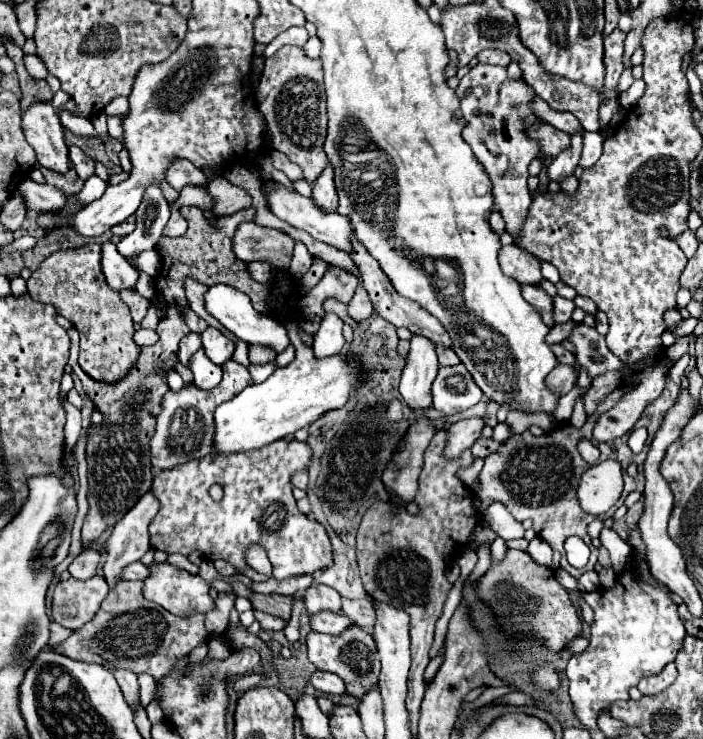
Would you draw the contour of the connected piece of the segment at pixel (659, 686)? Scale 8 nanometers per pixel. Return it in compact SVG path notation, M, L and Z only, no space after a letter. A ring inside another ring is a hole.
M669 663L661 673L653 675L653 677L643 677L639 681L639 691L643 695L651 695L651 693L661 693L663 689L667 689L677 677L677 669L675 669L675 663Z

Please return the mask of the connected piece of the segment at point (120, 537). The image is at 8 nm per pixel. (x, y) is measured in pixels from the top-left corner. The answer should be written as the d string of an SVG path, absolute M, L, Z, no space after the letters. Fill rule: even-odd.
M145 493L145 495L137 501L137 505L113 527L109 539L105 541L107 561L105 561L105 567L103 567L103 571L105 571L105 581L107 581L109 589L115 589L115 587L119 585L119 581L121 581L123 569L125 569L129 563L133 563L133 561L139 561L139 559L147 553L147 549L151 547L147 527L149 527L151 519L155 517L157 509L159 509L159 505L157 505L157 499L153 497L153 493Z

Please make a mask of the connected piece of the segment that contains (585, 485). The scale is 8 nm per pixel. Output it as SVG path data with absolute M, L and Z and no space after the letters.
M607 459L589 467L581 475L577 497L587 513L601 515L619 501L623 487L621 464L617 460Z

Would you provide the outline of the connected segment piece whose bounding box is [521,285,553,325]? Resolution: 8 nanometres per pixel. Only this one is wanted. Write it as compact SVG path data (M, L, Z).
M521 285L521 295L541 313L541 319L547 325L553 325L553 299L539 285Z

